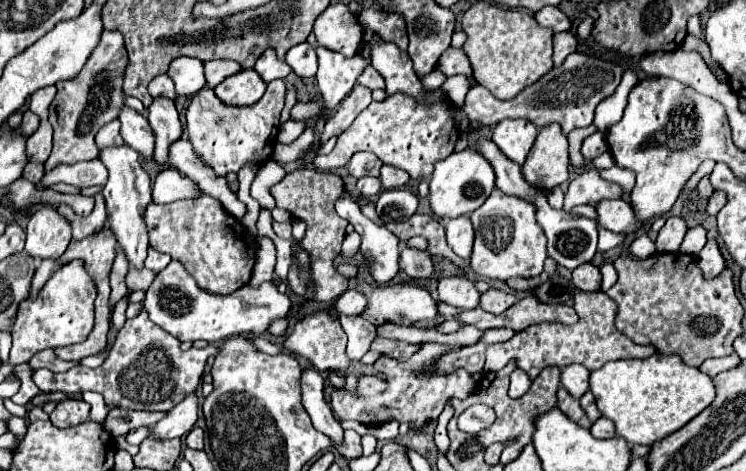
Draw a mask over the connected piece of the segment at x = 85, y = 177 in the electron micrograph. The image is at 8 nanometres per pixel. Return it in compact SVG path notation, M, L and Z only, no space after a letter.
M93 158L93 160L87 160L87 162L77 162L77 164L71 164L71 166L61 164L61 166L53 168L51 172L47 172L41 178L39 188L45 190L45 188L49 188L49 186L53 186L57 182L87 188L87 186L105 184L105 178L107 178L105 164L99 158Z

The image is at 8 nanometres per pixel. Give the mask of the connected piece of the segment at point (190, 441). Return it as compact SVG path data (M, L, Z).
M193 428L193 430L185 436L185 444L187 444L189 448L203 450L203 430L201 430L201 428Z

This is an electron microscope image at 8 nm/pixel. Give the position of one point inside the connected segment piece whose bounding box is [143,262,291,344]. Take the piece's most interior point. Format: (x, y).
(174, 302)

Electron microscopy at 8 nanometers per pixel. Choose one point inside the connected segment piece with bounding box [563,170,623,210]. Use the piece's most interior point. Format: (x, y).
(587, 188)

